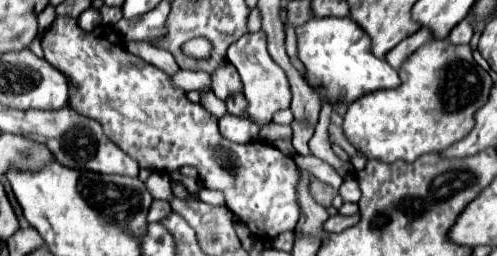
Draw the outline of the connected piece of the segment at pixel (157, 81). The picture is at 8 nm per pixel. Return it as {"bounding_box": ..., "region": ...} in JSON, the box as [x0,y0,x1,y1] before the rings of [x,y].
{"bounding_box":[41,16,299,240],"region":[[[55,16],[49,30],[41,36],[41,48],[45,60],[55,66],[69,84],[69,108],[81,116],[93,118],[103,126],[103,132],[109,140],[113,140],[125,154],[139,162],[139,168],[151,172],[167,172],[173,174],[183,166],[193,166],[199,172],[199,178],[205,188],[221,190],[227,200],[227,208],[241,218],[241,222],[249,228],[251,236],[257,240],[275,238],[281,232],[295,230],[299,220],[299,202],[297,202],[297,184],[299,184],[299,168],[295,166],[291,156],[285,156],[277,148],[265,142],[247,142],[237,144],[225,140],[217,128],[217,118],[209,114],[201,104],[193,104],[187,100],[185,92],[175,88],[165,72],[147,64],[135,54],[129,54],[121,42],[111,36],[111,32],[93,30],[85,32],[79,28],[77,18]]]}

